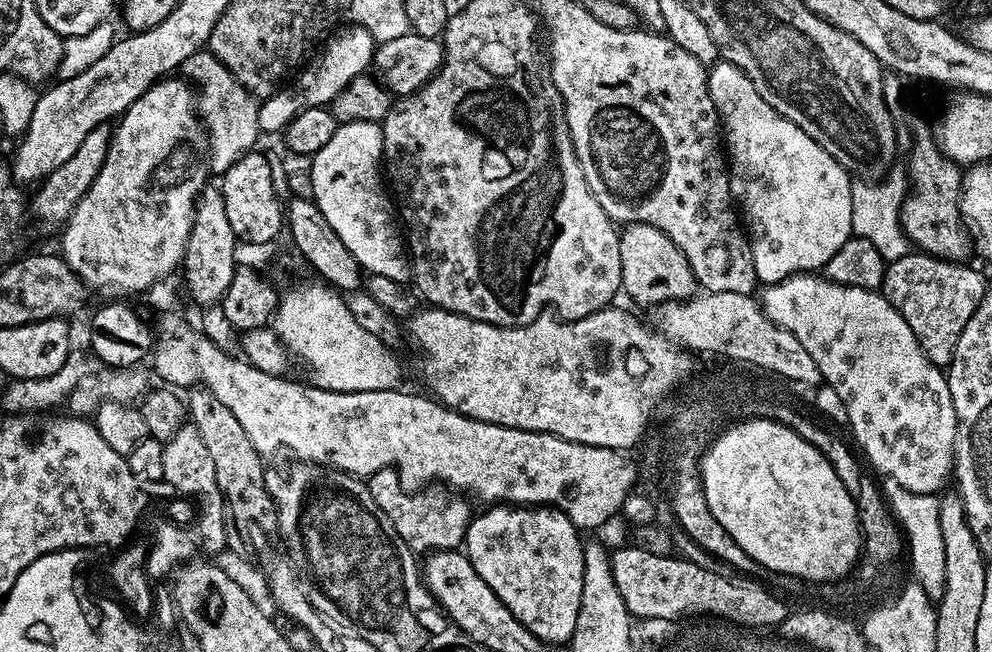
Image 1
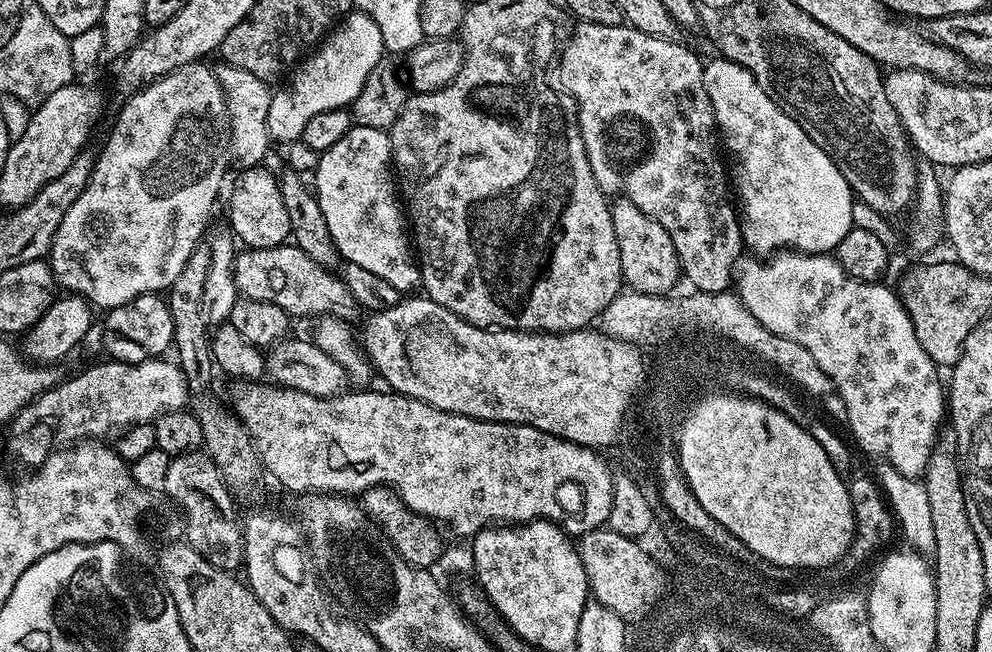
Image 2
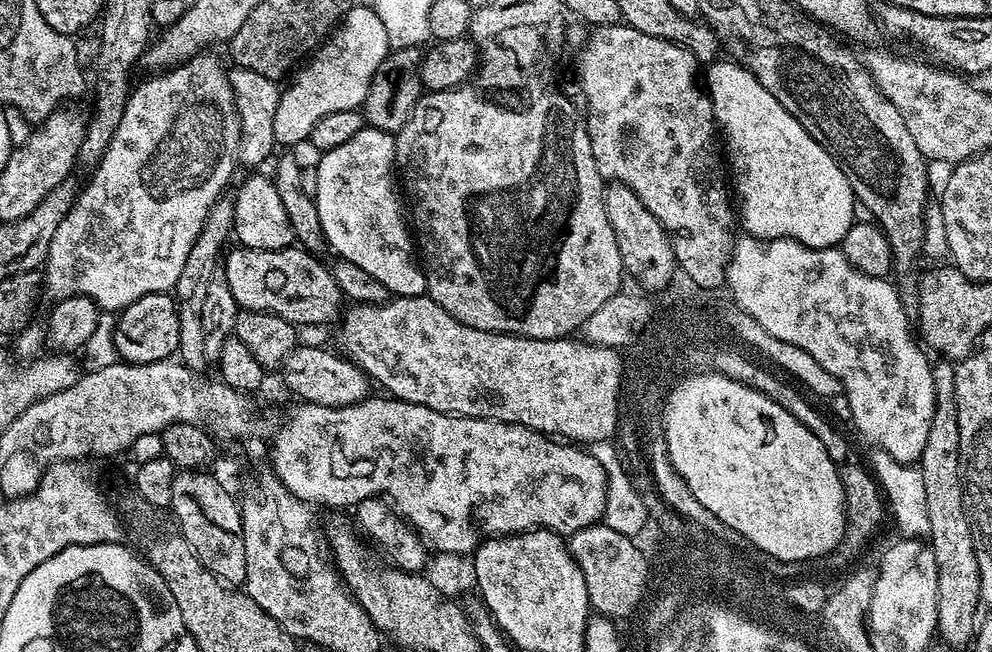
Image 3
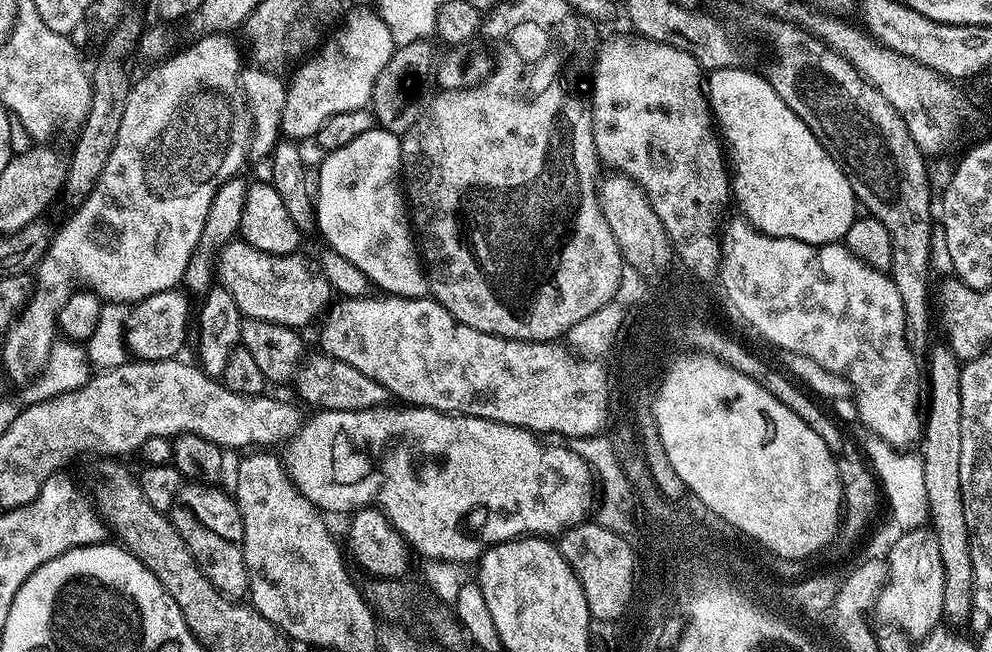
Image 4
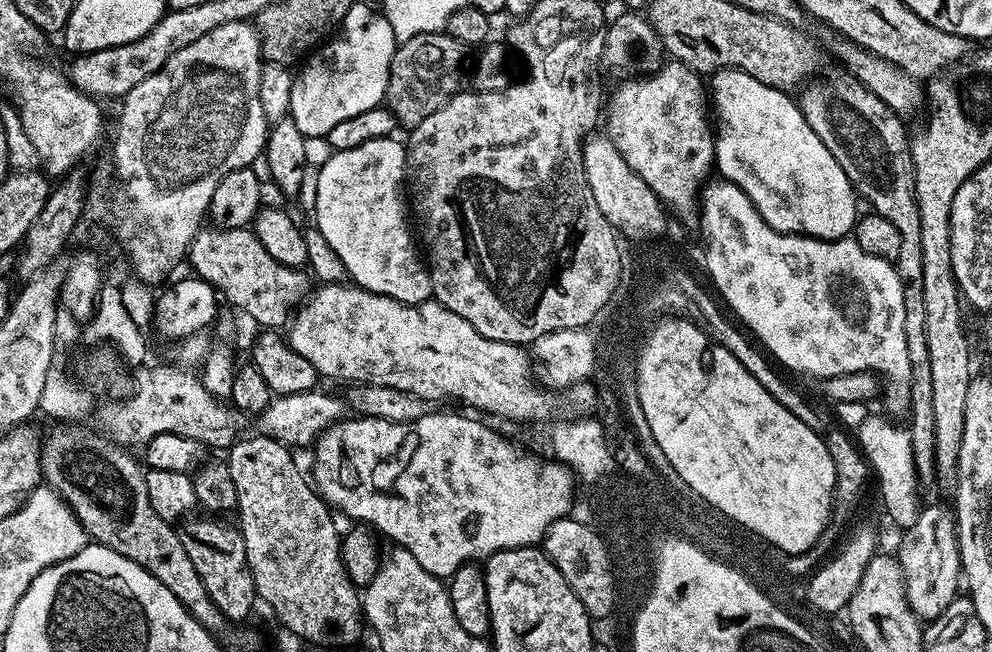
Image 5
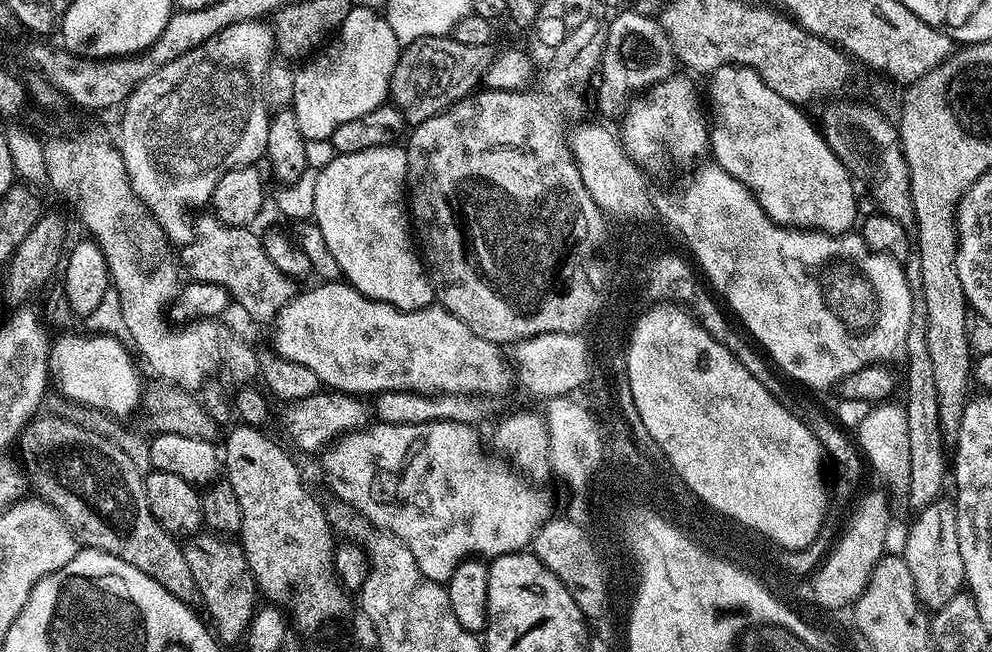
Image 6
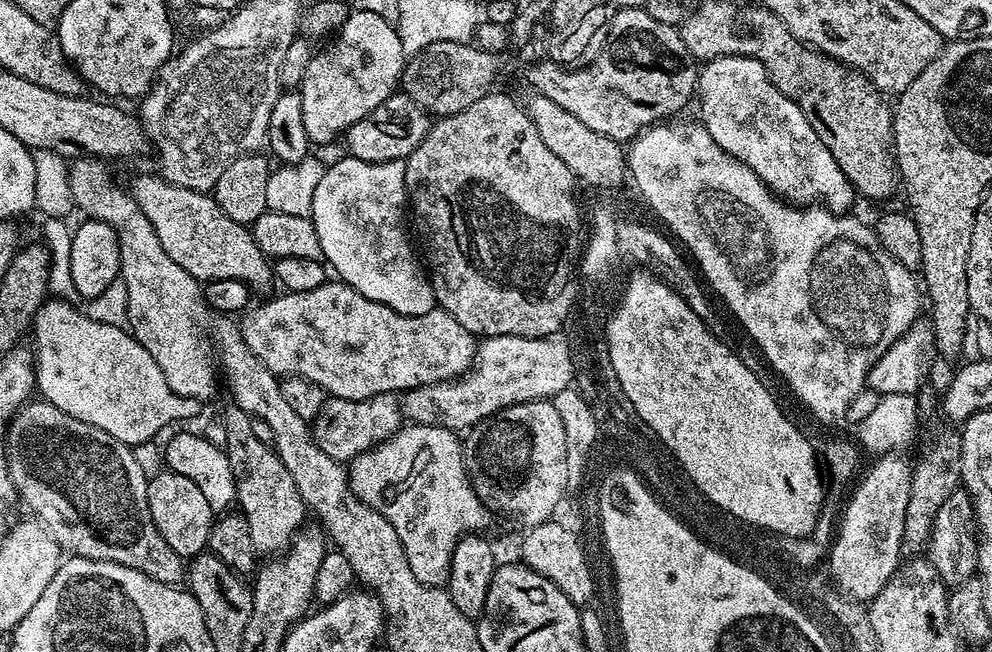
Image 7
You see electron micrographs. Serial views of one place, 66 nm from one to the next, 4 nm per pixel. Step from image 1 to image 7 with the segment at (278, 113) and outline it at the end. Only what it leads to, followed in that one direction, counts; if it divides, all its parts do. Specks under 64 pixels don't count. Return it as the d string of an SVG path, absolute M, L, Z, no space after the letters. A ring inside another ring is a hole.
M349 11L346 22L332 42L325 52L320 52L317 56L315 53L309 59L304 79L298 85L302 98L302 123L306 126L306 134L313 145L335 141L337 137L347 132L349 126L358 122L358 118L366 118L366 114L370 114L374 106L378 106L387 96L397 91L406 61L397 25L378 17L377 14Z

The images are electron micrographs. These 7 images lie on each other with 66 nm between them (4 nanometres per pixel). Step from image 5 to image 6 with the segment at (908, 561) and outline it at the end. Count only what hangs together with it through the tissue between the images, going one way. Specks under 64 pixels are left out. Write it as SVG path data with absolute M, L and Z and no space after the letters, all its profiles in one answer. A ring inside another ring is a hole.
M946 496L934 501L930 506L921 509L917 513L917 520L913 524L905 542L902 555L911 574L915 578L915 590L919 600L930 610L942 609L954 595L963 589L965 585L965 566L962 562L961 551L958 547L957 534L957 510L953 499Z

